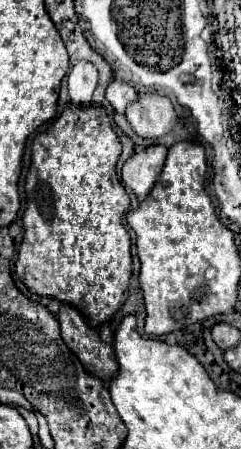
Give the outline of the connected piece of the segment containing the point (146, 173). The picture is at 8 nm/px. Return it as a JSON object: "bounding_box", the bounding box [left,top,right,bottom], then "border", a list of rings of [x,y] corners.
{"bounding_box":[121,145,167,199],"border":[[[149,145],[145,149],[135,149],[135,153],[125,161],[121,169],[123,183],[129,185],[139,199],[147,197],[157,177],[161,175],[165,157],[167,147],[163,145]]]}

